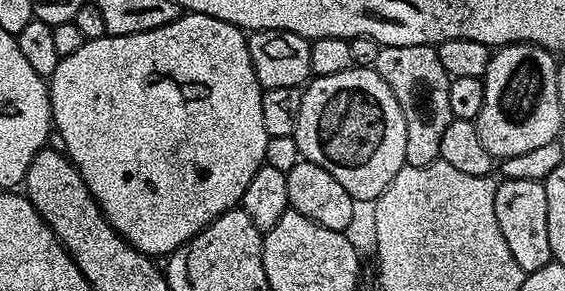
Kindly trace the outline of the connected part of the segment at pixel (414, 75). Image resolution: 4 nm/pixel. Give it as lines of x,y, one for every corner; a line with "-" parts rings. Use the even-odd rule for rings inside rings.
382,46
372,69
395,92
399,108
407,120
407,166
426,166
440,159
439,143
443,141
443,132
447,124
454,120
451,103
447,97
449,91
449,73
439,64
436,49
431,46

